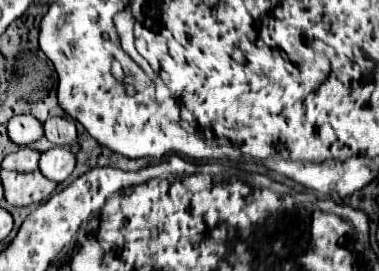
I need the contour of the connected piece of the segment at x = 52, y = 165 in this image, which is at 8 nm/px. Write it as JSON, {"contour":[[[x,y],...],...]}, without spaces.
{"contour":[[[53,146],[49,150],[45,150],[41,154],[41,160],[39,160],[39,170],[53,182],[63,182],[67,176],[71,176],[71,172],[75,170],[75,164],[77,164],[77,158],[71,150],[67,148],[59,148],[59,146]]]}

